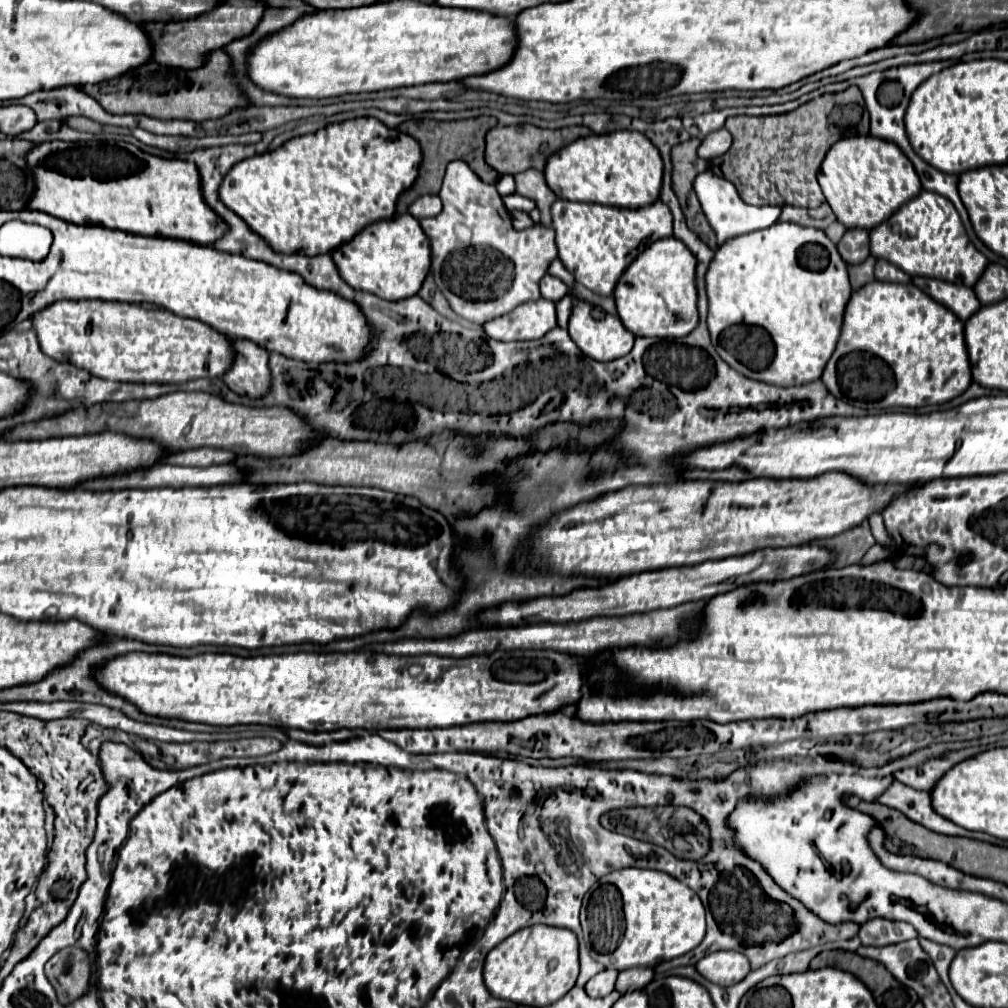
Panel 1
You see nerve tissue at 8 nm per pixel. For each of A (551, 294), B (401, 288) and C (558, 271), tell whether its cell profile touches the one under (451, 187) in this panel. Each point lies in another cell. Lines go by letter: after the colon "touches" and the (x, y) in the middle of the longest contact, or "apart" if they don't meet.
A: touches (539, 285)
B: touches (429, 244)
C: touches (549, 264)

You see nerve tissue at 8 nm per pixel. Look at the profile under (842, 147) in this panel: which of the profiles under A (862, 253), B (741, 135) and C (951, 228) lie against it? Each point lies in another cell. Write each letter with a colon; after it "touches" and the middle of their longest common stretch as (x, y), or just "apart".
A: touches (859, 228)
B: touches (819, 169)
C: touches (894, 211)

